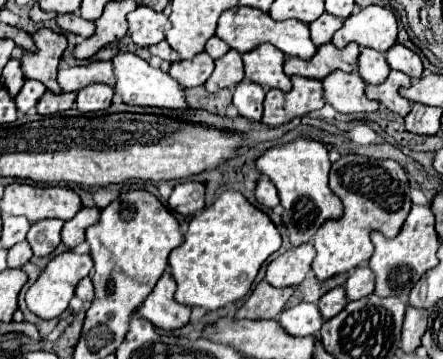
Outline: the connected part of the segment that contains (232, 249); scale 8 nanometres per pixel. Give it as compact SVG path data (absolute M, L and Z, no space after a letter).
M226 190L212 206L194 214L184 234L184 244L170 252L168 264L178 284L176 300L186 306L202 306L218 310L226 304L242 300L270 254L280 248L282 240L272 220L252 206L242 192Z

